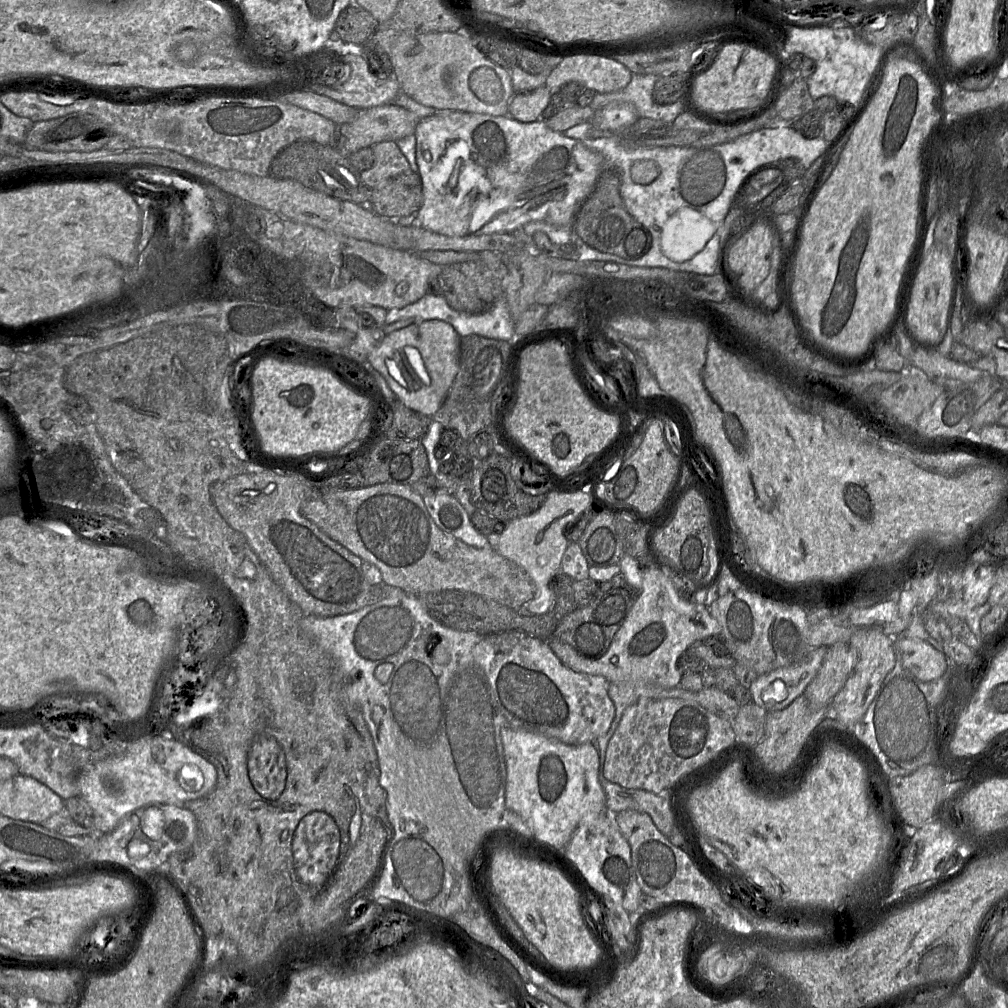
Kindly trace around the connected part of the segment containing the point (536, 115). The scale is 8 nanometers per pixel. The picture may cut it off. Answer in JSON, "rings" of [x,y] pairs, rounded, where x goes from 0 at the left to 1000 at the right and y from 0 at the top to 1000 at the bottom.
{"rings":[[[541,84],[526,91],[511,92],[506,100],[504,114],[516,121],[531,121],[538,117],[547,95]]]}

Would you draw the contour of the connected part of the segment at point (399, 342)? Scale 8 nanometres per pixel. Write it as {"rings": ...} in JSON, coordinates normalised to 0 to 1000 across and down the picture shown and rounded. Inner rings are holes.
{"rings":[[[437,317],[412,319],[384,331],[365,353],[365,361],[375,368],[396,397],[405,405],[425,414],[437,406],[456,365],[457,333]]]}

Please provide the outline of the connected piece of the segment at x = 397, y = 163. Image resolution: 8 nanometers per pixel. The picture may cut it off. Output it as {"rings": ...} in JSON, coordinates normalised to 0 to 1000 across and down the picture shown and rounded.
{"rings":[[[377,140],[369,145],[372,162],[365,168],[357,171],[358,178],[367,187],[371,188],[383,179],[397,173],[408,172],[408,165],[392,140]]]}

